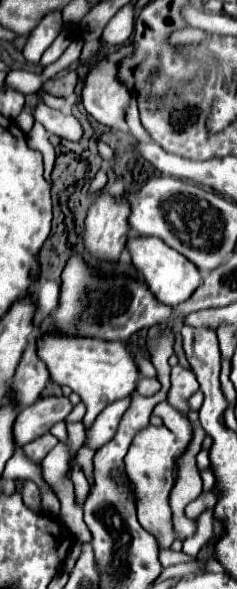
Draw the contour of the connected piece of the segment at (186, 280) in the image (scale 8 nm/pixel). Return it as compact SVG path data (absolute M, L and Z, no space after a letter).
M143 235L129 237L125 249L129 251L133 267L143 277L149 291L165 305L173 307L173 305L183 303L201 285L201 275L197 267L191 261L187 261L187 257L183 257L181 253L175 253L175 249L159 241L159 237L143 237Z

